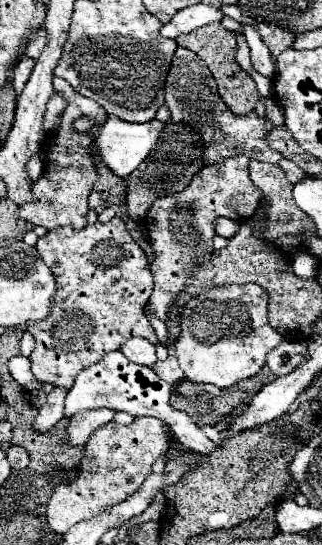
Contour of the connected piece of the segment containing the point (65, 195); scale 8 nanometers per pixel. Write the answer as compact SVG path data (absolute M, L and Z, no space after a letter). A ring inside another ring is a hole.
M54 77L54 91L58 91L60 95L64 95L68 99L68 107L62 115L62 123L60 123L60 129L56 131L56 135L46 135L46 139L44 139L48 165L44 165L42 177L32 187L36 201L32 201L30 205L22 205L20 217L34 225L42 225L46 229L56 229L60 225L72 225L74 229L82 229L82 227L86 227L88 193L90 193L92 185L98 181L98 173L94 167L96 157L92 153L92 139L76 133L72 129L72 123L74 123L74 117L80 117L80 115L90 115L90 117L102 121L102 117L106 117L106 113L96 101L90 101L90 99L74 93L74 89L58 77Z

